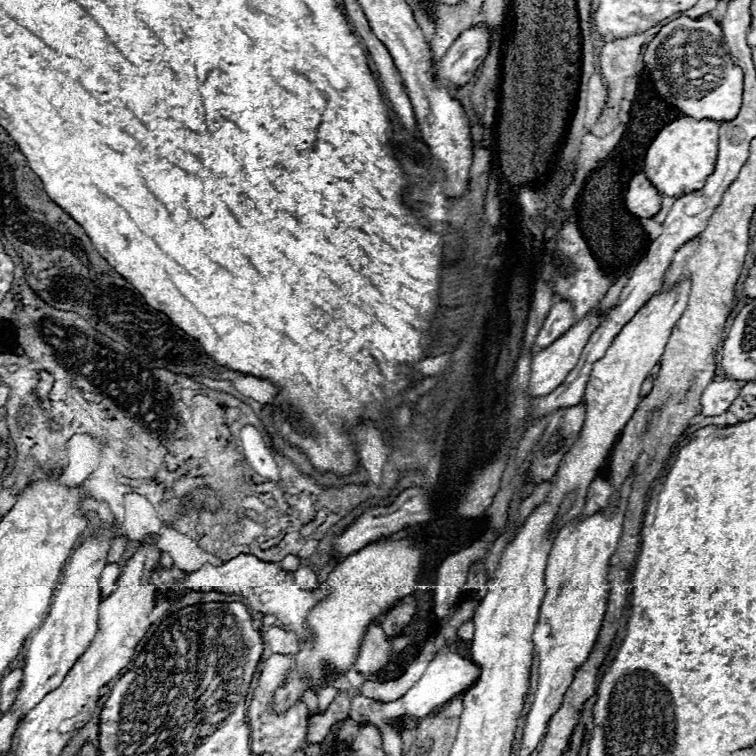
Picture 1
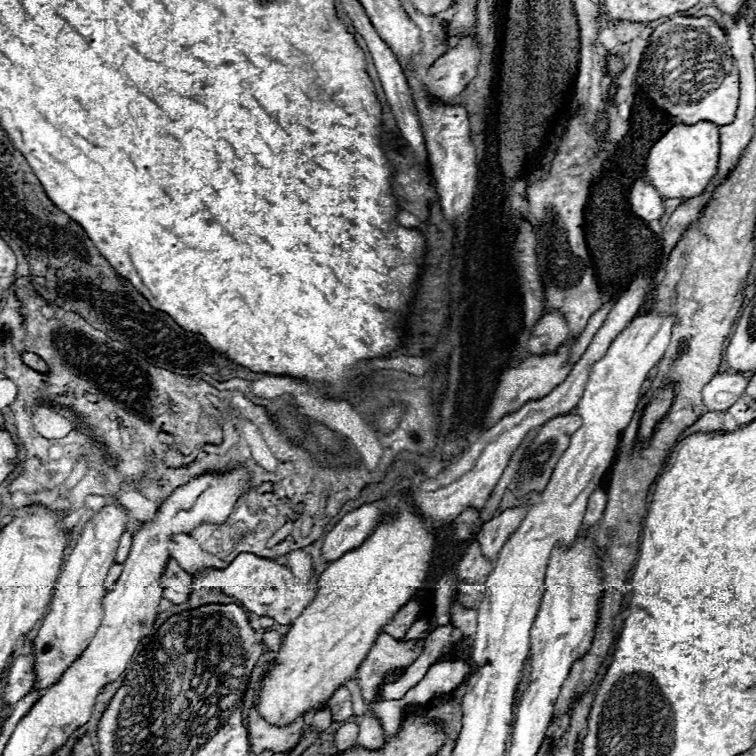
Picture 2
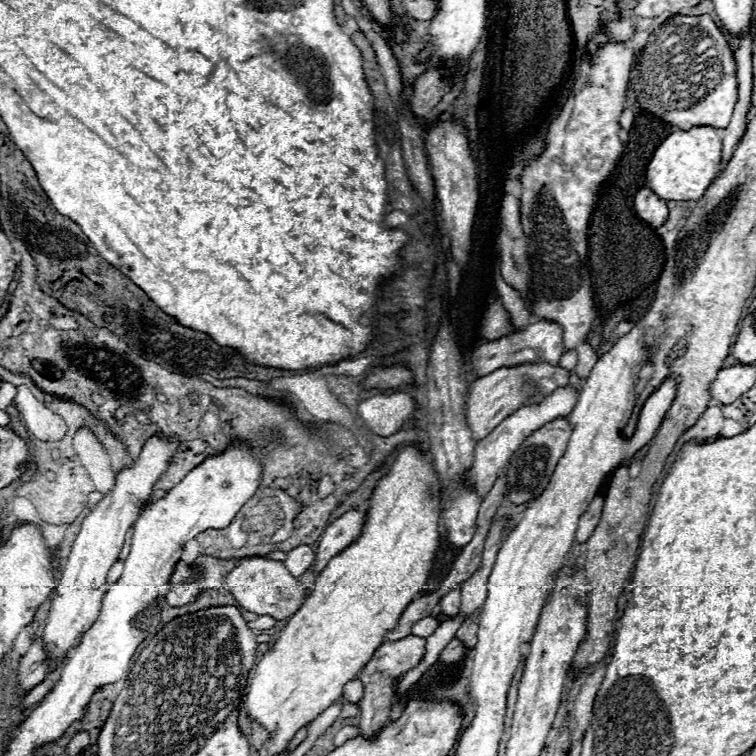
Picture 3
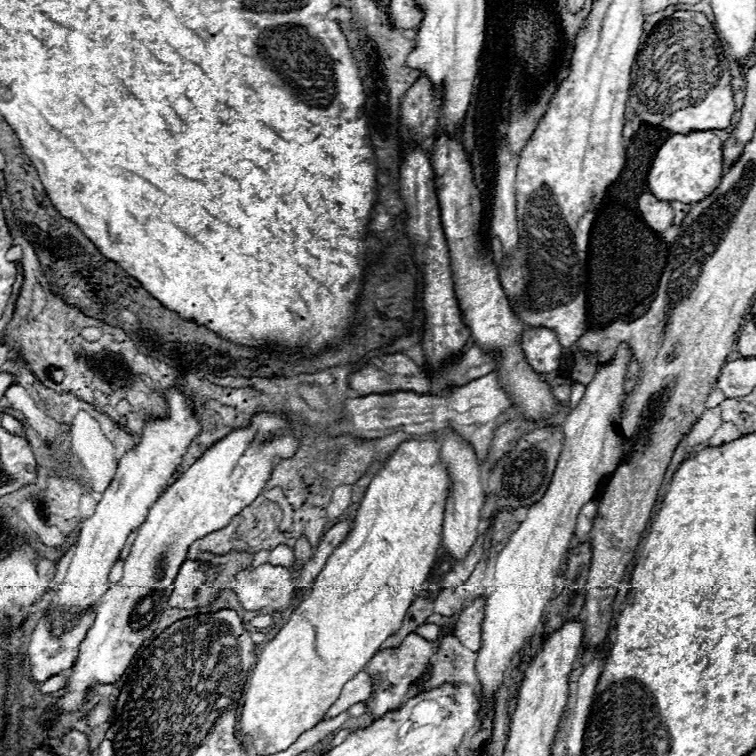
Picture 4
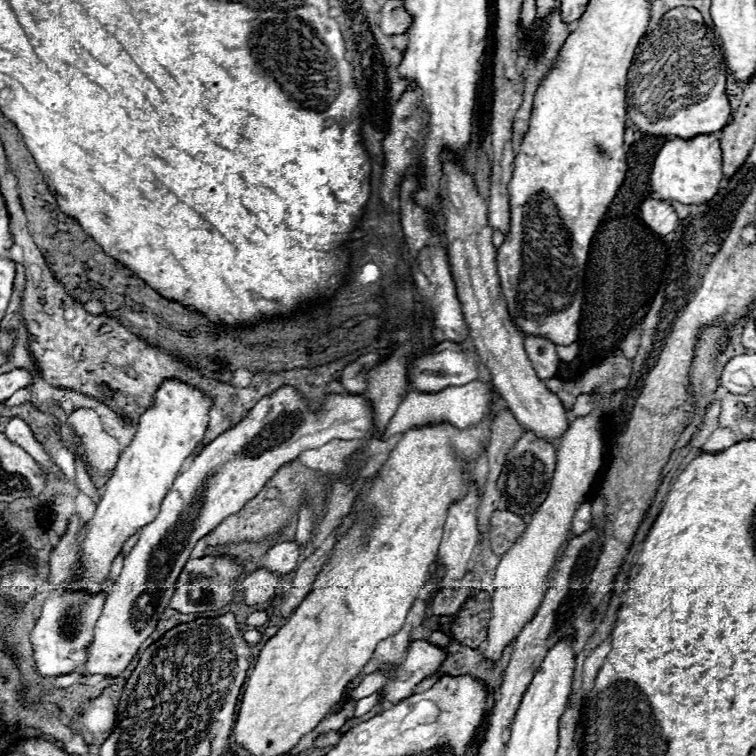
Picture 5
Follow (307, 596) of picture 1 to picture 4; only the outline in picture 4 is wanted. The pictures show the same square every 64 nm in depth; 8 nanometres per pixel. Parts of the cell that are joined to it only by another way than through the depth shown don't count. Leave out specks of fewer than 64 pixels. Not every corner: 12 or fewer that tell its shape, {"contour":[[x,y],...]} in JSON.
{"contour":[[252,566],[232,590],[246,610],[298,604],[282,566]]}

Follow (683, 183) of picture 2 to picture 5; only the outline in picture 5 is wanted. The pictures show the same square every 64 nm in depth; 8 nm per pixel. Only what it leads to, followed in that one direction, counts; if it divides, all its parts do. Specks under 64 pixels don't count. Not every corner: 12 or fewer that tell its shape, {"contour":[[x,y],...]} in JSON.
{"contour":[[714,134],[668,140],[652,166],[658,200],[702,204],[722,184]]}

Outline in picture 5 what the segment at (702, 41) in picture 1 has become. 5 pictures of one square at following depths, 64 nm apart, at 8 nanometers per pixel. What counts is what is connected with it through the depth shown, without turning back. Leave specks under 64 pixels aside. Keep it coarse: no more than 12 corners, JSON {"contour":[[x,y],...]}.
{"contour":[[700,12],[638,44],[628,118],[690,140],[730,124],[728,66]]}

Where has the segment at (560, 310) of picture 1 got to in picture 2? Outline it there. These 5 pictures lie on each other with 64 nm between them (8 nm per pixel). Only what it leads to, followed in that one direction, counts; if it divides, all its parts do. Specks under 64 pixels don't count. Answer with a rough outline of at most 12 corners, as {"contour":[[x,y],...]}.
{"contour":[[560,312],[544,314],[528,338],[526,352],[556,352],[568,338]]}

